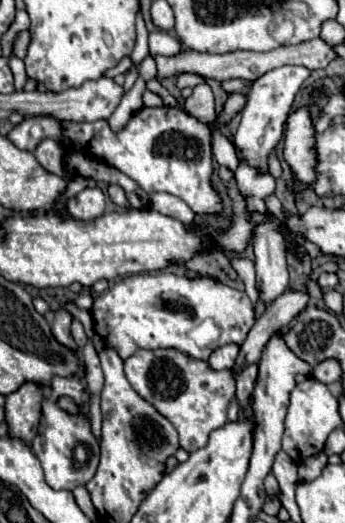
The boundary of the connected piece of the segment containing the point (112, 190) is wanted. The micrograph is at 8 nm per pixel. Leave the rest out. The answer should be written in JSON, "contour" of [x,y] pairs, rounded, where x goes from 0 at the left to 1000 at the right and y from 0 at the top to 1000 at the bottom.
{"contour":[[[316,352],[310,371],[316,371],[322,386],[328,386],[328,390],[339,390],[345,398],[362,398],[362,402],[374,402],[374,398],[380,398],[380,390],[374,390],[374,382],[368,382],[368,375],[362,375],[362,363],[357,363],[351,356],[339,356],[339,352]]]}

